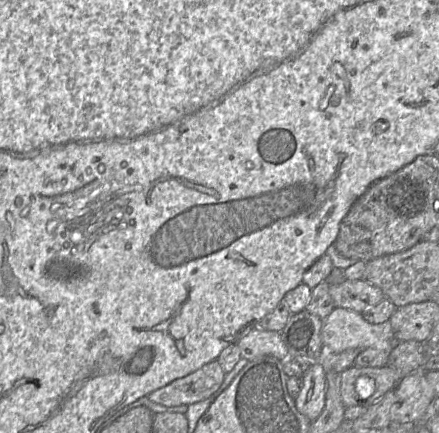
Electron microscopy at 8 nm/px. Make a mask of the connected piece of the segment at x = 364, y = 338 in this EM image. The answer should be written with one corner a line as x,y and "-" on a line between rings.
339,307
322,320
321,335
328,353
348,349
392,349
397,342
389,320
372,324
361,313

